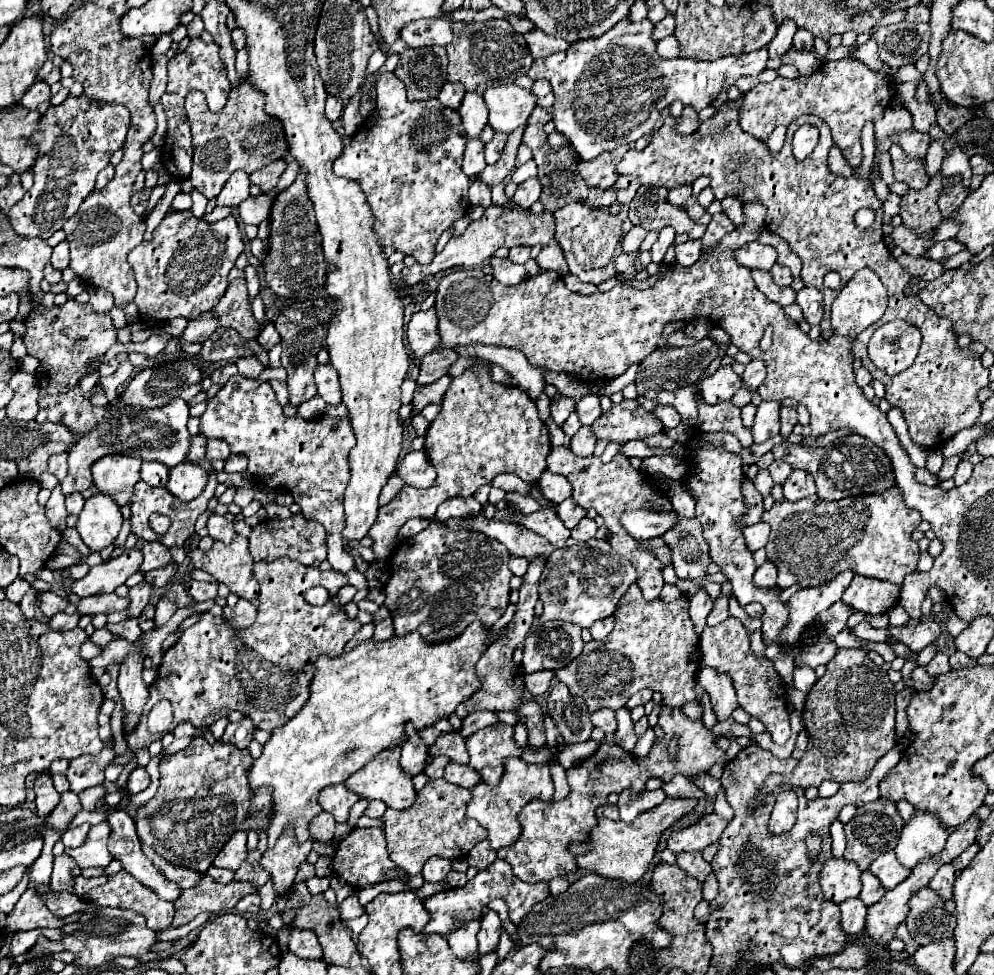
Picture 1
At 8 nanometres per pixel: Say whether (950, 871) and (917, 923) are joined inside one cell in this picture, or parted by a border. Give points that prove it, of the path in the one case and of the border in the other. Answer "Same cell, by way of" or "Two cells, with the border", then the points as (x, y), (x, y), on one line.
Two cells, with the border (929, 886), (930, 889), (933, 889), (934, 891), (936, 891), (936, 893), (939, 893), (940, 897), (943, 897), (947, 900), (952, 899)

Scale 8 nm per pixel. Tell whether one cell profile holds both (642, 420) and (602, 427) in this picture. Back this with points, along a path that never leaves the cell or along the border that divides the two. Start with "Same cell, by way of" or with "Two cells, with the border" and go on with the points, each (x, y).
Same cell, by way of (611, 431)

